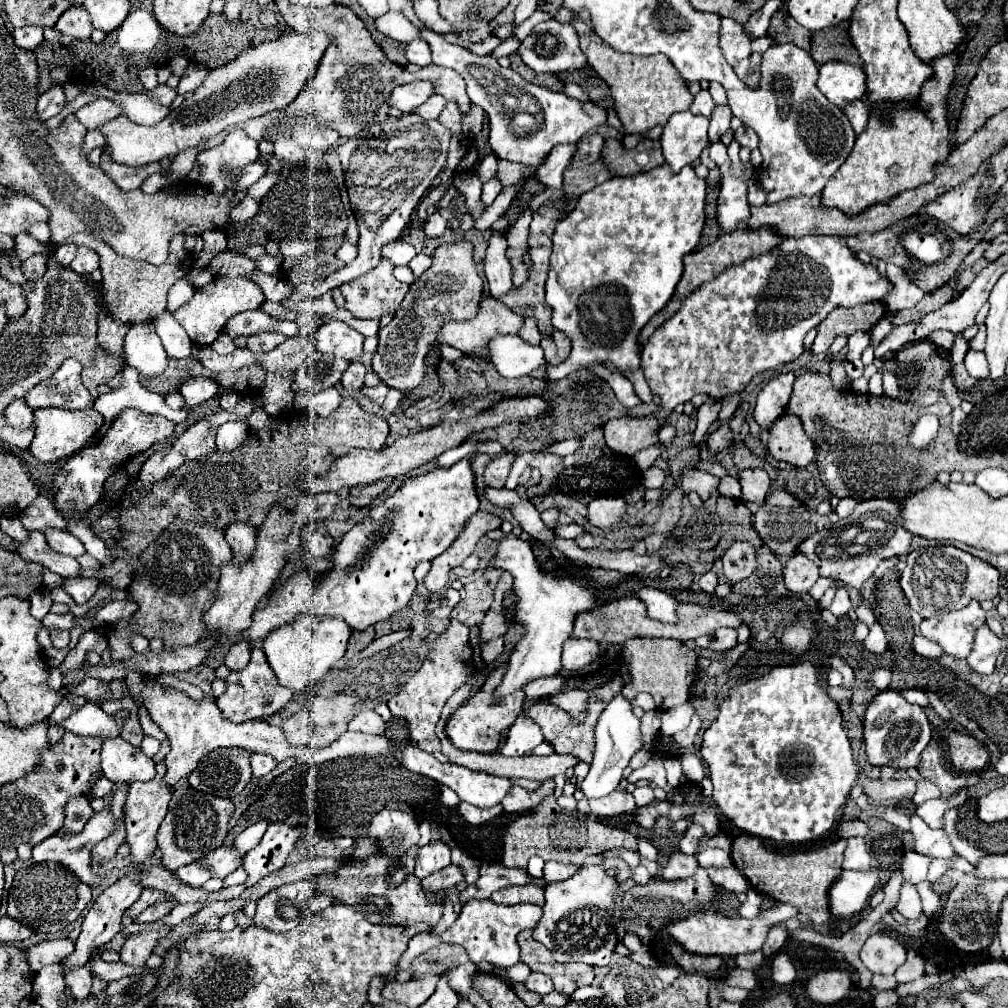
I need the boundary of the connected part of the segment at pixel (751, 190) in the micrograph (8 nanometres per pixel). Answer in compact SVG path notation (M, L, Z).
M750 180L748 182L748 200L752 206L762 206L766 202L766 194L762 190L762 186L758 184L758 180Z

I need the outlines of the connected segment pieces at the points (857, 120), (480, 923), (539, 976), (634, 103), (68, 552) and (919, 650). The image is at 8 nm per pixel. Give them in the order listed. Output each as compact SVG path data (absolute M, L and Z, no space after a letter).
M856 100L856 102L848 104L844 108L844 114L848 116L854 132L862 134L864 128L866 128L866 124L868 124L868 118L870 118L870 108L866 106L866 102L864 100Z
M472 898L464 904L458 920L442 934L434 934L434 932L424 932L424 934L416 934L410 942L408 942L408 950L404 952L398 968L400 970L406 970L410 966L412 960L416 960L420 954L432 950L434 946L438 946L440 942L456 942L460 944L462 948L466 948L470 960L474 964L480 964L480 962L488 962L492 964L494 968L510 968L514 966L516 962L520 962L520 948L518 948L518 942L516 942L516 936L518 932L522 930L532 930L536 928L536 924L540 922L540 916L542 916L542 908L536 906L536 904L516 904L516 906L502 906L502 904L496 904L492 902L490 898L486 900L478 900L478 898Z
M532 972L532 976L524 982L524 988L526 988L528 992L536 992L536 994L540 994L540 996L552 992L552 986L554 986L552 980L550 980L546 974L542 974L542 972Z
M596 34L580 38L580 48L586 54L588 64L610 86L614 98L614 110L624 126L624 134L648 132L654 126L664 126L668 122L668 116L690 108L692 94L688 92L686 82L680 78L680 74L666 56L620 54L614 52L610 46L606 46Z
M46 528L44 530L44 536L46 536L46 542L52 550L64 554L64 556L82 556L86 550L82 546L82 542L72 536L70 532L66 530L56 530L56 528Z
M916 634L912 640L912 648L916 654L920 654L922 658L940 658L942 650L940 646L936 646L934 642L928 642L922 634Z

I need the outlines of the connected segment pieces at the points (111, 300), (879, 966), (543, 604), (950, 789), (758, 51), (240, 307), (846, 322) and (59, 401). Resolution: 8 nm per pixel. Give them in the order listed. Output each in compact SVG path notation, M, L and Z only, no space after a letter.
M90 234L72 236L72 240L66 240L64 244L86 244L98 252L100 264L104 266L104 272L102 272L102 276L104 276L104 280L102 280L104 304L108 306L108 312L114 318L118 318L120 322L126 322L126 324L148 322L148 320L154 320L158 314L162 314L166 310L166 294L168 294L170 286L178 278L188 274L192 268L192 254L188 254L184 250L184 236L182 234L174 236L170 240L170 256L160 266L152 266L144 260L120 256L108 244L104 244L102 240L94 240Z
M884 934L868 936L866 944L860 950L860 960L864 966L874 974L890 976L896 972L898 966L906 962L906 948L896 938Z
M508 536L498 544L496 554L498 554L498 560L494 566L508 570L514 578L512 590L518 598L514 618L526 630L526 634L522 636L522 640L516 642L510 654L508 668L506 668L506 674L502 676L502 682L494 690L494 700L500 702L504 696L522 690L528 682L558 674L562 668L560 664L562 644L568 638L572 638L576 616L600 606L602 600L596 594L592 594L592 590L586 588L584 584L544 570L536 560L530 542L524 542L516 536Z
M932 740L928 744L928 748L924 748L924 752L920 756L918 772L922 778L926 778L928 782L932 782L940 788L942 800L948 800L958 790L974 786L976 782L980 782L978 774L956 774L952 770L952 766L946 762L946 758L942 756L942 750L938 750L936 740Z
M722 18L720 48L724 56L730 60L736 76L740 76L750 88L760 86L760 60L762 60L762 54L772 44L774 40L768 36L750 40L744 34L742 24L732 22L730 18Z
M216 276L210 284L198 288L194 292L194 296L190 298L190 302L182 304L176 312L174 318L184 326L186 334L190 336L190 340L194 344L212 344L218 334L224 330L224 324L244 312L244 310L256 310L262 304L262 290L258 284L254 284L252 280L244 278L244 276Z
M868 302L854 308L834 308L826 320L818 326L818 336L812 344L814 354L822 354L838 336L852 336L854 332L870 332L876 322L880 322L886 314L886 306L882 302Z
M68 358L52 378L38 382L30 390L30 394L26 394L24 398L26 404L32 408L48 408L48 406L66 410L94 408L94 400L90 392L84 388L80 372L82 366L76 360Z

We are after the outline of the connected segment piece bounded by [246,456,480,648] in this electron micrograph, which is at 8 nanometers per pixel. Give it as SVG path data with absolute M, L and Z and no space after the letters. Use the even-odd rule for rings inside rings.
M472 456L462 458L452 468L446 468L446 470L438 468L420 476L406 478L404 484L394 494L390 494L382 504L372 506L372 512L366 518L366 522L356 524L350 532L344 534L342 542L334 546L332 568L328 572L316 578L310 574L308 568L300 566L280 588L268 594L264 608L254 612L246 642L254 648L256 642L262 642L272 630L294 622L296 616L300 614L310 614L310 612L326 614L326 616L340 616L348 622L352 630L358 630L358 632L364 632L376 622L388 620L390 616L402 612L406 604L410 602L410 598L414 596L416 584L418 584L414 578L414 568L418 566L418 562L434 560L444 550L448 550L450 544L464 530L468 518L476 514L478 510L480 510L480 500L478 500L474 472L472 472Z

